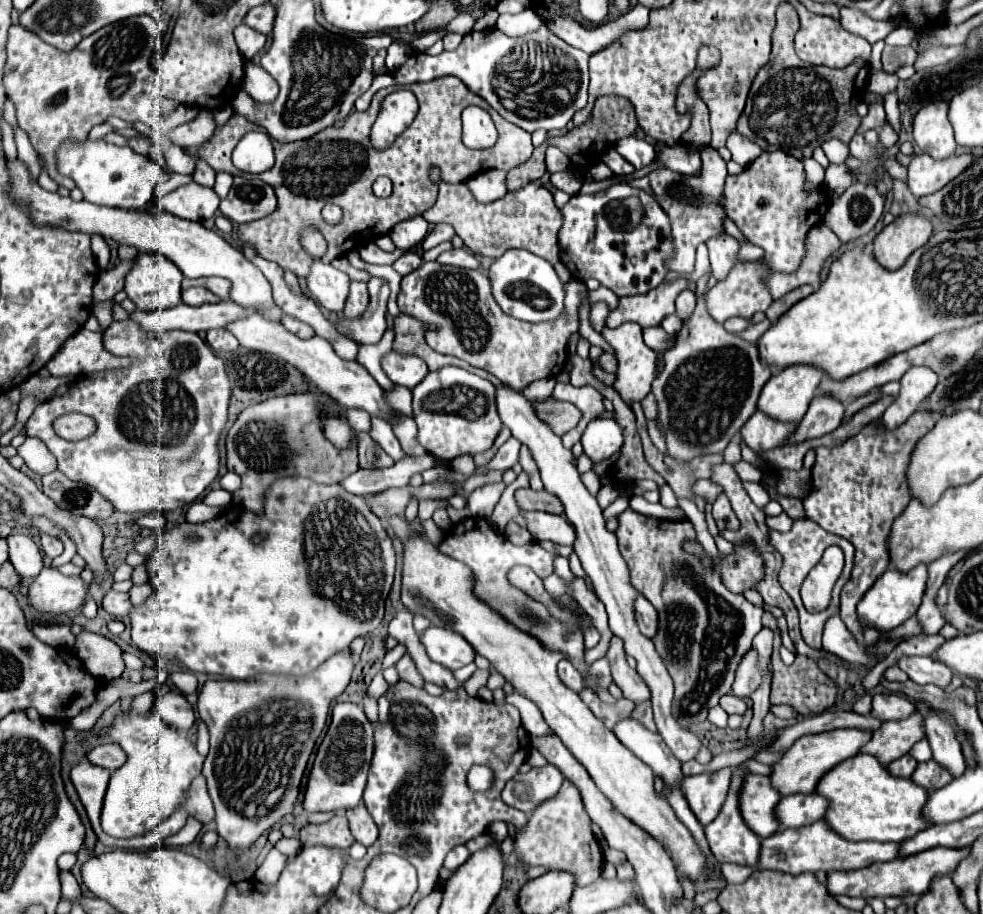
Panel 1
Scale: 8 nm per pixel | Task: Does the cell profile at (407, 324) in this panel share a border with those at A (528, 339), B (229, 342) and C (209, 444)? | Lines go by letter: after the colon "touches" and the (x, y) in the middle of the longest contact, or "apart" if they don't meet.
A: touches (440, 352)
B: apart
C: apart

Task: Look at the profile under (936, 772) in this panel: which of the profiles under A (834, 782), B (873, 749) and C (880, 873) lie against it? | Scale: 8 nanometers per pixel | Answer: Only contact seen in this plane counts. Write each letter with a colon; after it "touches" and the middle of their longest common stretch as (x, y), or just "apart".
A: touches (920, 785)
B: apart
C: apart

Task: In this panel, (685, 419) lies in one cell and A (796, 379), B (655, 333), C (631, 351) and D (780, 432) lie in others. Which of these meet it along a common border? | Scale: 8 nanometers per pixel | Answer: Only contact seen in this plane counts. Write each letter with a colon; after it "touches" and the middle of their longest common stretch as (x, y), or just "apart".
A: touches (762, 388)
B: touches (672, 346)
C: touches (652, 382)
D: touches (743, 424)

